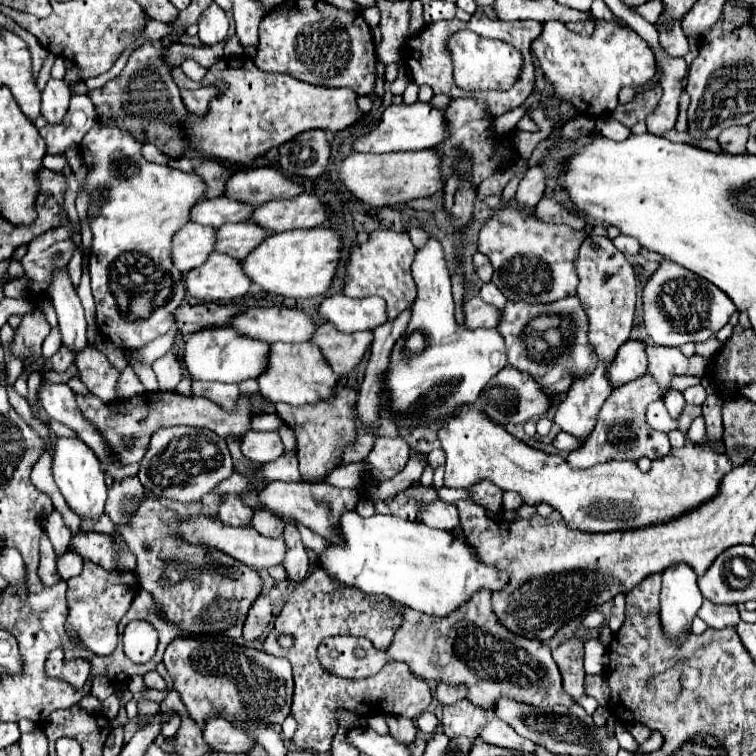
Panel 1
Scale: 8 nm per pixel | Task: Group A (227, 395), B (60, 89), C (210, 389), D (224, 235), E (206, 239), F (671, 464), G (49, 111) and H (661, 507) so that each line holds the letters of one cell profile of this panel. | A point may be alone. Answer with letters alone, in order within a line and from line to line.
A C
B G
D
E
F H

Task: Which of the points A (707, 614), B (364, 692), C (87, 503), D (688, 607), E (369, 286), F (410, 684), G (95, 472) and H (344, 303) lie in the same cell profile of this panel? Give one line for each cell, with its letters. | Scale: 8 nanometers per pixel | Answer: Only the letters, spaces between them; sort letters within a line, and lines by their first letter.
A
B F
C G
D
E
H

